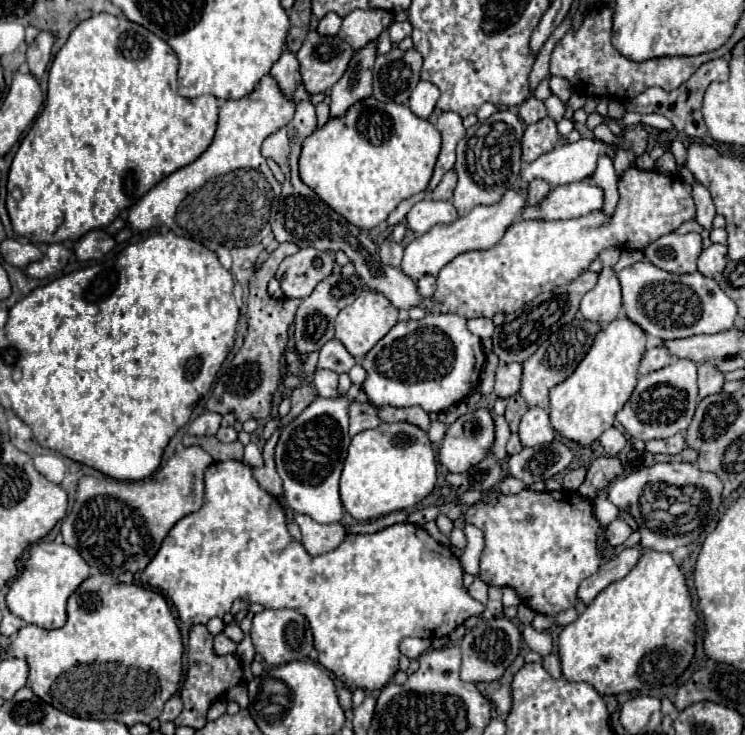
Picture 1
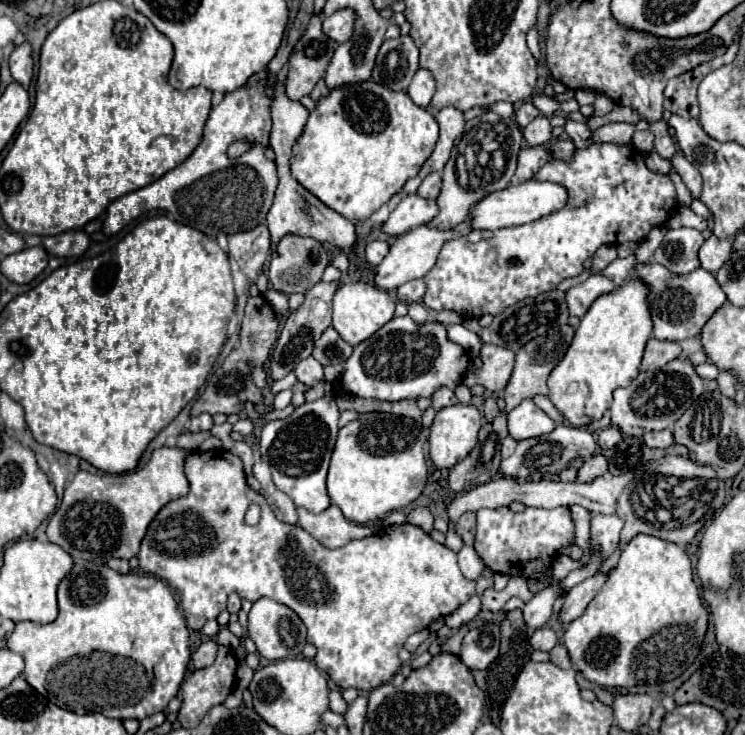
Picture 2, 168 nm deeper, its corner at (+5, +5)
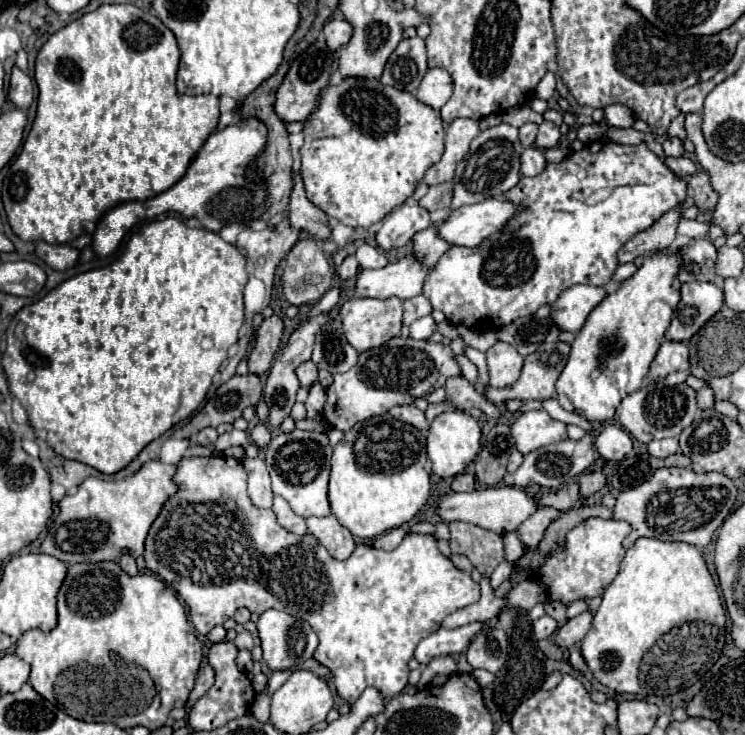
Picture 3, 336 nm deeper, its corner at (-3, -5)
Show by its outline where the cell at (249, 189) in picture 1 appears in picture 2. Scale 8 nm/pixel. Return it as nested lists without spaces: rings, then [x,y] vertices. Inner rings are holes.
[[[261,82],[227,94],[221,104],[211,110],[201,144],[183,164],[169,170],[149,186],[125,194],[107,206],[103,234],[117,234],[131,220],[149,210],[163,210],[171,220],[193,226],[205,232],[209,238],[215,238],[219,230],[225,234],[235,234],[261,224],[273,204],[273,194],[277,188],[275,162],[265,158],[265,148],[269,148],[271,134],[269,106],[271,100]],[[237,140],[251,142],[251,148],[239,158],[229,158],[227,148]]]

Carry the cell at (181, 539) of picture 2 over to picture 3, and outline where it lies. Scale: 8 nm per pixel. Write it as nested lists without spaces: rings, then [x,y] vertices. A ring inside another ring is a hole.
[[[183,458],[175,474],[175,484],[179,490],[167,500],[153,522],[143,556],[147,568],[159,574],[185,600],[195,630],[207,636],[213,626],[229,620],[237,608],[247,608],[257,614],[263,614],[267,608],[277,608],[293,616],[299,614],[319,636],[313,658],[329,668],[329,680],[349,704],[367,686],[377,688],[383,698],[397,696],[407,686],[407,662],[413,658],[417,644],[439,630],[447,614],[479,600],[479,584],[473,582],[471,574],[459,570],[443,556],[435,538],[429,534],[407,534],[391,552],[359,544],[347,560],[339,562],[331,558],[313,534],[291,534],[279,526],[273,510],[261,510],[251,504],[247,496],[247,470],[237,458]]]

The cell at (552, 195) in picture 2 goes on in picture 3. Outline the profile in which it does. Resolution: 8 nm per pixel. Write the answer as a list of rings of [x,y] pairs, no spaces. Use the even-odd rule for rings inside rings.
[[[489,198],[455,210],[449,220],[443,222],[439,234],[453,246],[475,248],[491,234],[503,230],[519,212],[523,212],[523,206],[511,200]]]

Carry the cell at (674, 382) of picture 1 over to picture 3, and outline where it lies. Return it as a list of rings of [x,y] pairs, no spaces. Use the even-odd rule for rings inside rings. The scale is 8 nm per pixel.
[[[657,382],[653,386],[643,386],[637,392],[625,396],[619,406],[619,422],[621,426],[639,442],[649,444],[651,440],[661,440],[667,436],[679,436],[695,418],[697,412],[697,392],[687,384],[667,386],[665,382]]]

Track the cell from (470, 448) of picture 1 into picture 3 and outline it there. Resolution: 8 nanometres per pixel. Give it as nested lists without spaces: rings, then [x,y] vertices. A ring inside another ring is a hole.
[[[447,410],[431,422],[431,430],[427,436],[427,454],[433,462],[433,472],[437,476],[453,478],[453,476],[463,474],[467,464],[475,460],[479,450],[481,450],[481,426],[473,416],[465,412]]]

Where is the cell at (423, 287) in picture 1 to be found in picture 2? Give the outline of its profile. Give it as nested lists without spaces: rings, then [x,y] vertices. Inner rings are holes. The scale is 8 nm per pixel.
[[[421,278],[411,280],[411,282],[405,282],[403,286],[397,288],[397,298],[401,302],[405,302],[405,304],[421,302],[423,300],[423,294],[425,294],[425,282]]]

